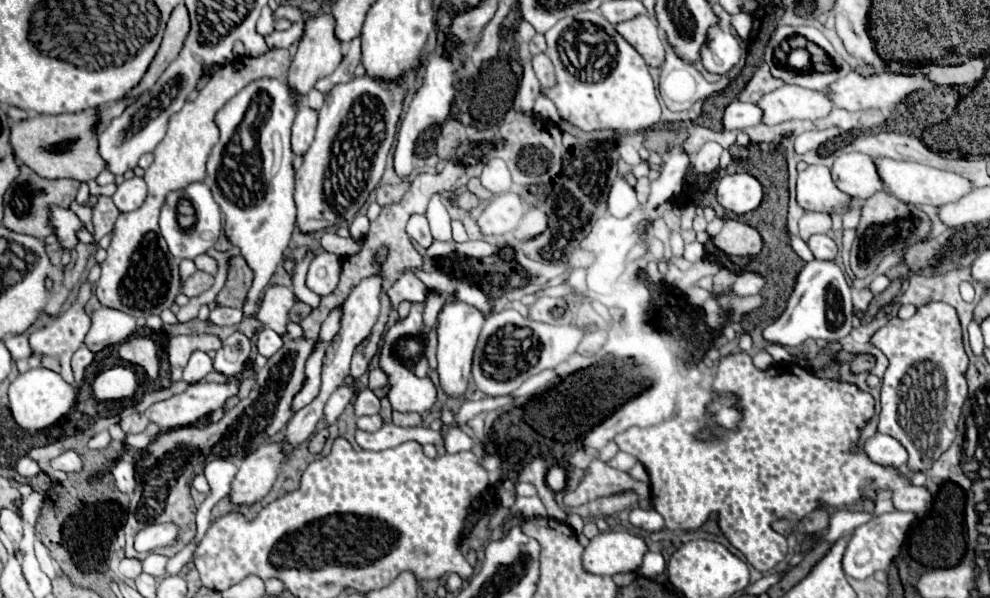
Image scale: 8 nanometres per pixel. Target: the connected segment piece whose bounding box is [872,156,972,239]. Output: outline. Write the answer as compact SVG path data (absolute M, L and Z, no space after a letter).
M874 156L872 160L876 162L876 170L878 170L880 180L884 184L884 190L888 194L892 194L894 198L900 198L902 202L913 204L923 209L930 217L933 227L929 235L932 235L932 239L948 229L938 218L938 206L948 204L948 202L956 202L958 198L962 198L962 194L968 194L972 190L972 184L966 178L962 178L958 174L952 174L952 172L946 172L946 170L922 166L922 164L916 164L916 162L882 158L882 156Z

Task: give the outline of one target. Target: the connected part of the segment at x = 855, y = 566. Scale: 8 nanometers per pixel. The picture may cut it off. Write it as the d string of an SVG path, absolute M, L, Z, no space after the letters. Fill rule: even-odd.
M888 512L888 514L878 516L876 520L870 520L868 524L858 526L852 532L852 538L850 538L844 558L842 558L844 574L852 576L854 580L864 580L864 578L872 576L876 570L888 570L890 562L900 554L904 536L914 520L916 520L916 516L912 512Z

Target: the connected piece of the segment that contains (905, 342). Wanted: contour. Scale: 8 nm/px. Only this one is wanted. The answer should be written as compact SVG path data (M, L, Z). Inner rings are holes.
M928 302L908 320L892 318L874 332L870 342L880 348L890 362L882 380L878 432L900 440L908 450L906 464L910 472L928 472L952 444L962 404L968 398L964 378L968 356L962 344L958 314L946 302Z

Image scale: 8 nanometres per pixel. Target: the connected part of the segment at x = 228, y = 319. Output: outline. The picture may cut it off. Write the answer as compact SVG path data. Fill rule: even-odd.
M214 308L214 310L210 312L210 320L212 320L214 324L218 324L218 326L232 326L242 321L242 311L233 308Z

